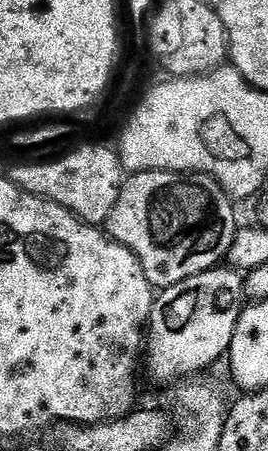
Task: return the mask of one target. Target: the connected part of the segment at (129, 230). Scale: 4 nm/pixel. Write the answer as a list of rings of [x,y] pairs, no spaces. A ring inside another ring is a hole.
[[[138,171],[122,182],[115,207],[111,209],[103,227],[110,239],[135,253],[151,286],[164,289],[179,285],[179,281],[192,275],[210,271],[228,256],[239,226],[233,207],[234,200],[215,182],[212,175],[188,175],[183,171]]]

